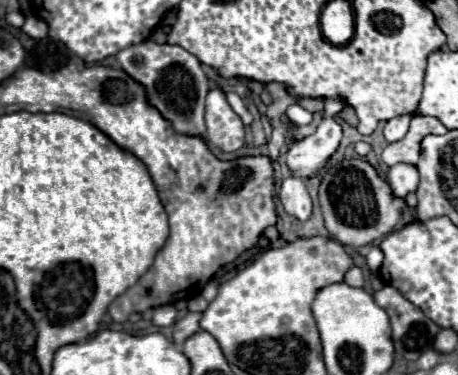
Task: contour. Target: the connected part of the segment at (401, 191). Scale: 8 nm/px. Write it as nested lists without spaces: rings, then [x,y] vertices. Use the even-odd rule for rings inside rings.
[[[396,163],[388,171],[390,187],[396,197],[406,197],[410,191],[416,191],[418,187],[418,169],[408,163]]]

